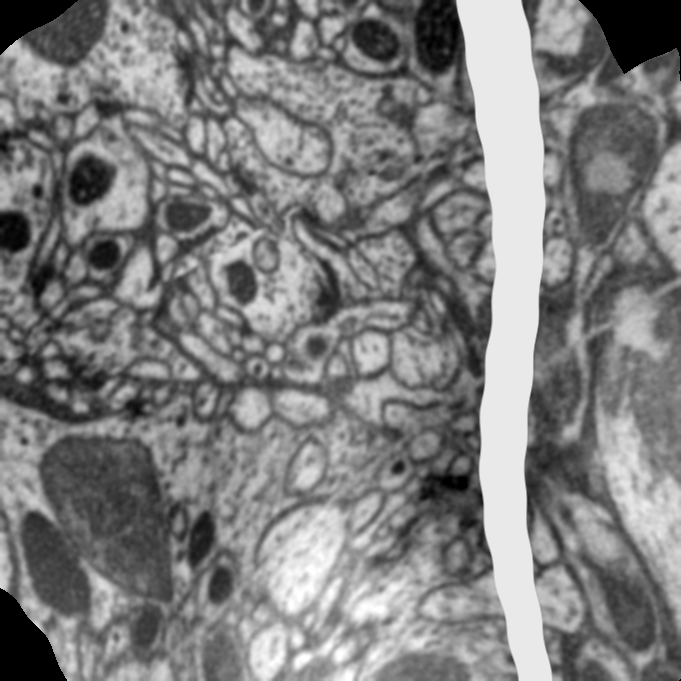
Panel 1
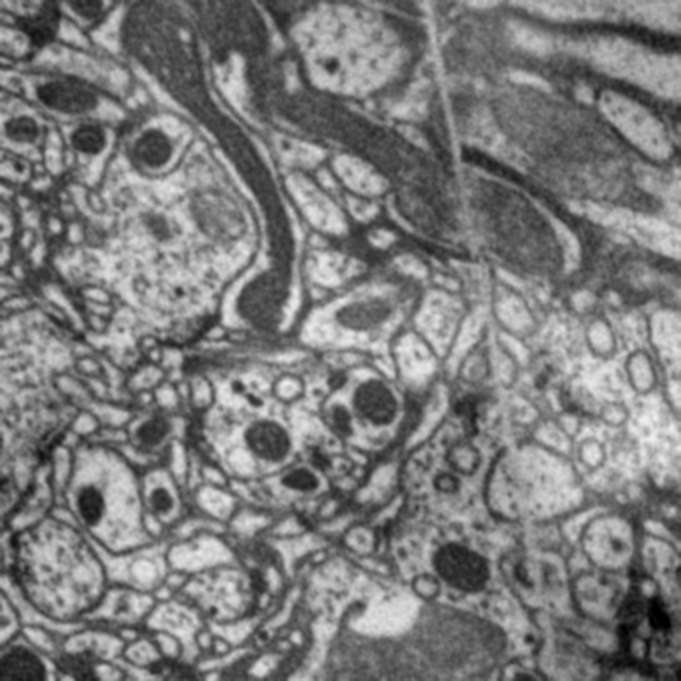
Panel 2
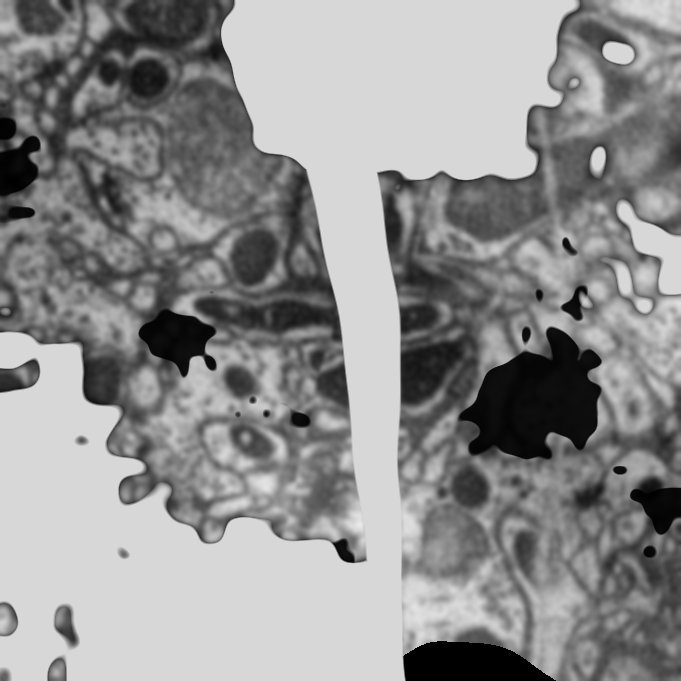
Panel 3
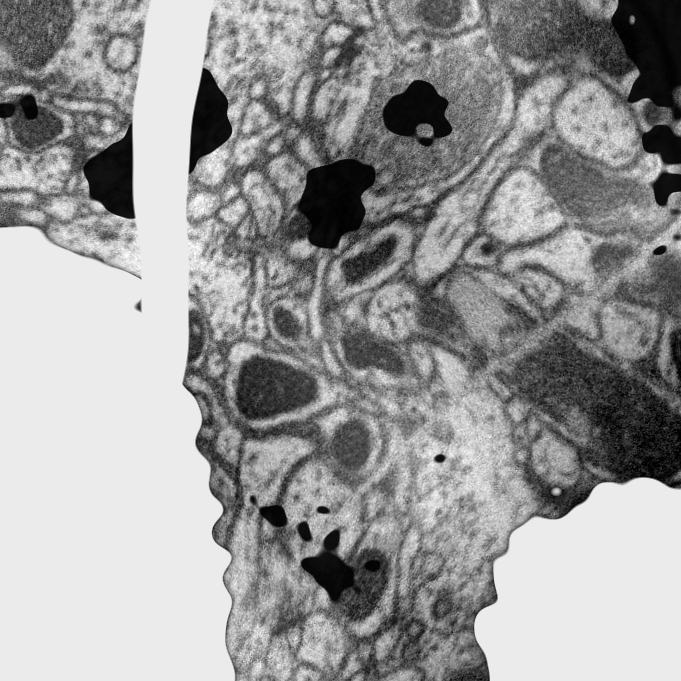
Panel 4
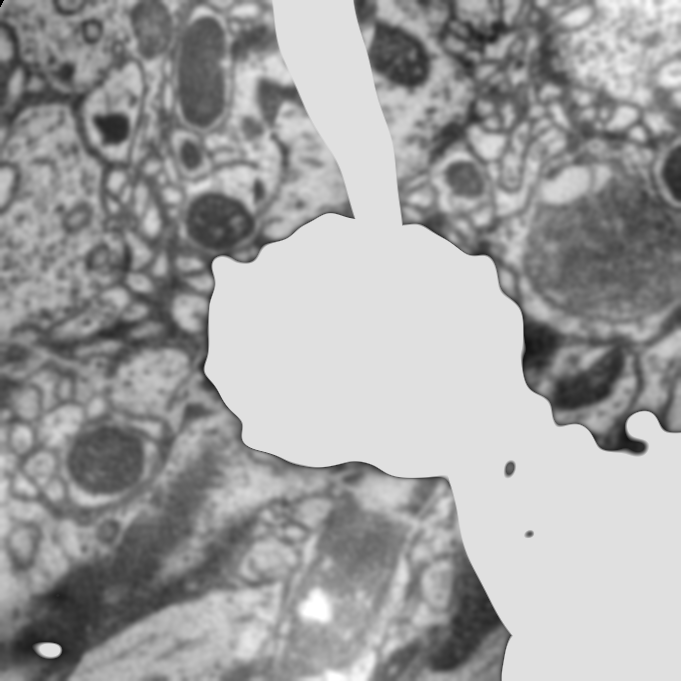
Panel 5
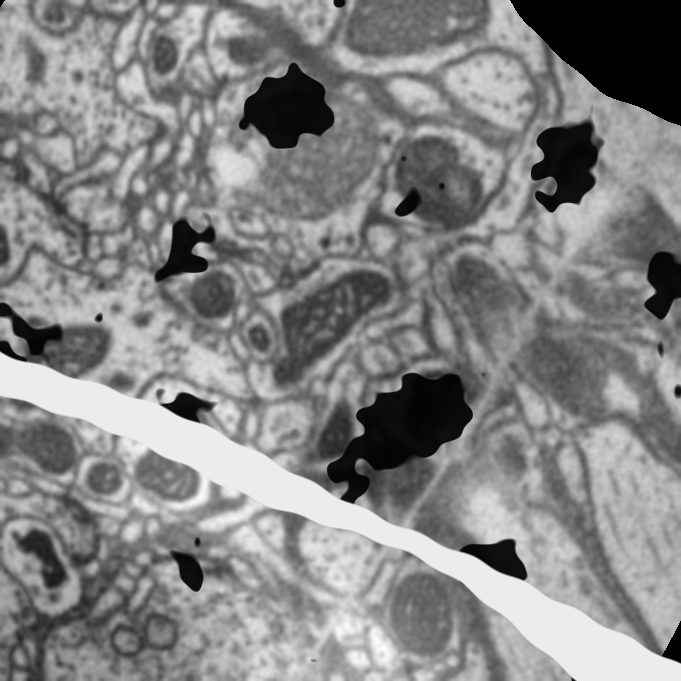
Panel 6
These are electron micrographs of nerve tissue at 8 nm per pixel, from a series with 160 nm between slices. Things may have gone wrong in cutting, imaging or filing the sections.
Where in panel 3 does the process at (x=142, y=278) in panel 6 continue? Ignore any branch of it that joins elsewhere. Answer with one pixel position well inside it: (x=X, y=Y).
(x=213, y=380)

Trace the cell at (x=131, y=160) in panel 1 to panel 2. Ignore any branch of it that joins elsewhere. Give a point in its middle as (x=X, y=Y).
(x=101, y=494)

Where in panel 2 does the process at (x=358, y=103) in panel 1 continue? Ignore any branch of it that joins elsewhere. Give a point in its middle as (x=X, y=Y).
(x=166, y=285)

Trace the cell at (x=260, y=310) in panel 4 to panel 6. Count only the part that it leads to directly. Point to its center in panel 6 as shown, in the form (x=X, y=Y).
(x=321, y=315)

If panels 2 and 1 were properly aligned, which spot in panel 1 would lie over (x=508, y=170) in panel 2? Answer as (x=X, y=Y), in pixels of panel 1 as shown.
(x=599, y=378)

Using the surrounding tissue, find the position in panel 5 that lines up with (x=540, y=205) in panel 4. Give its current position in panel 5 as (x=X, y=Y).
(x=605, y=416)

